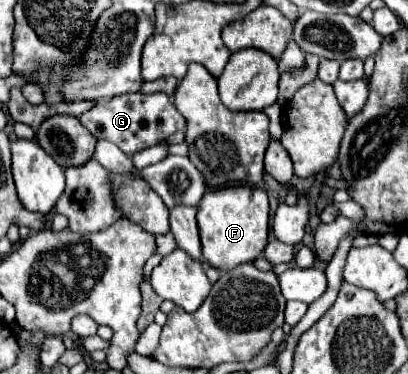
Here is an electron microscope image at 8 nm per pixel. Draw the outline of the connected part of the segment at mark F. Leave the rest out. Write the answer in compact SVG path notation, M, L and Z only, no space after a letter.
M231 187L205 193L199 203L197 225L201 235L203 259L221 271L253 263L269 243L269 199L259 187Z

